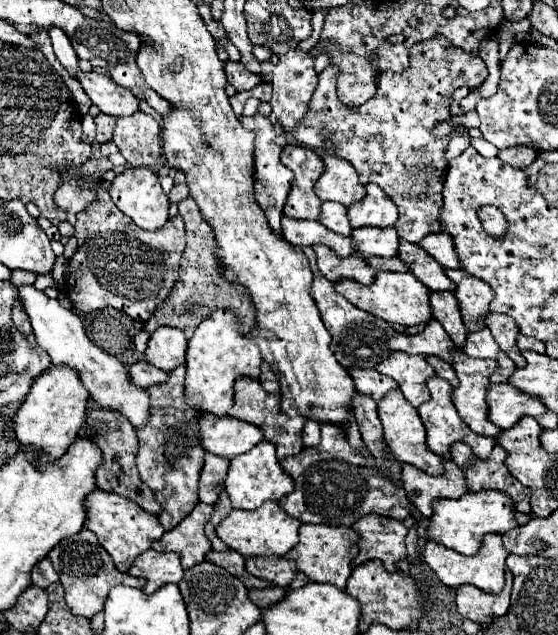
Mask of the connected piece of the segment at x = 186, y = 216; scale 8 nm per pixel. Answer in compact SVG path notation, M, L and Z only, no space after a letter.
M187 196L183 202L179 202L179 216L185 220L185 232L187 232L187 248L181 256L181 268L179 268L179 280L173 284L169 296L159 304L153 318L145 324L145 330L151 334L159 326L173 326L185 332L187 338L193 336L195 328L215 310L233 310L241 318L241 330L251 332L255 328L255 304L251 300L251 294L239 286L237 282L229 282L223 274L223 262L219 262L217 252L217 240L213 228L207 224L207 220L201 216L197 202Z

